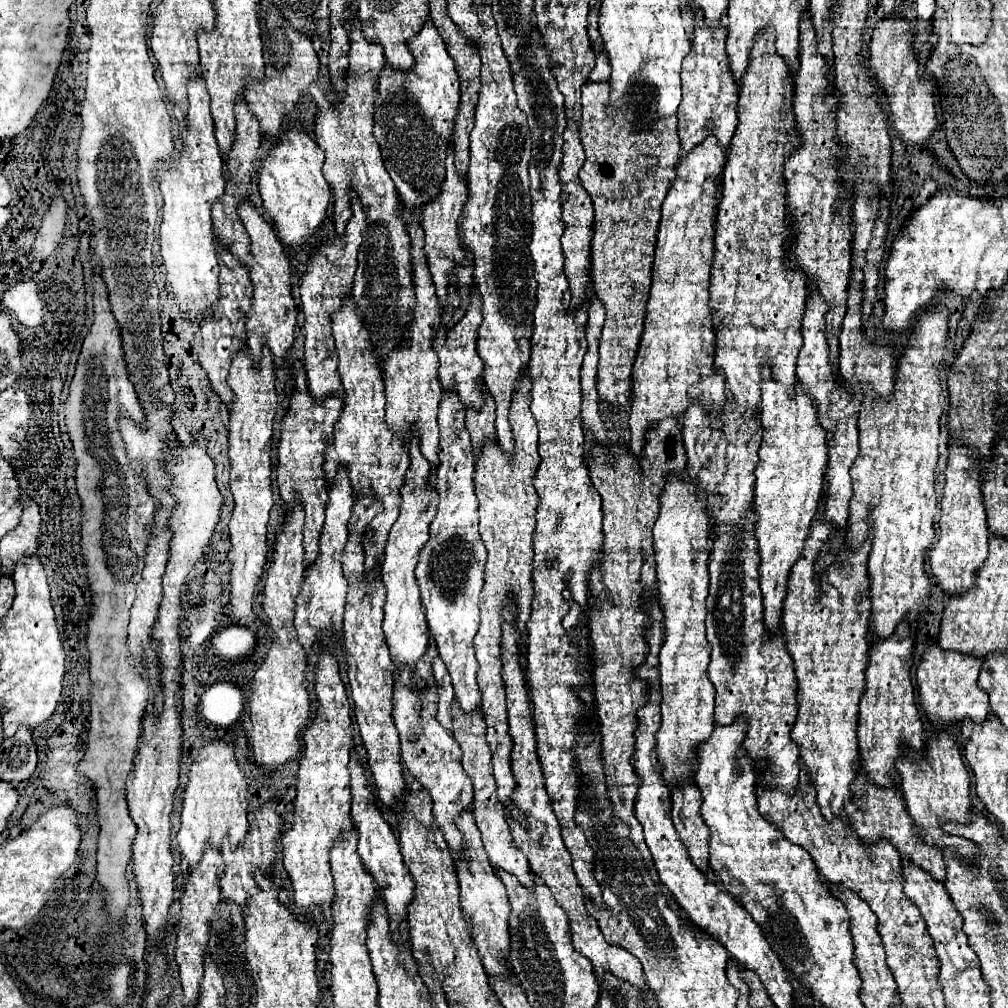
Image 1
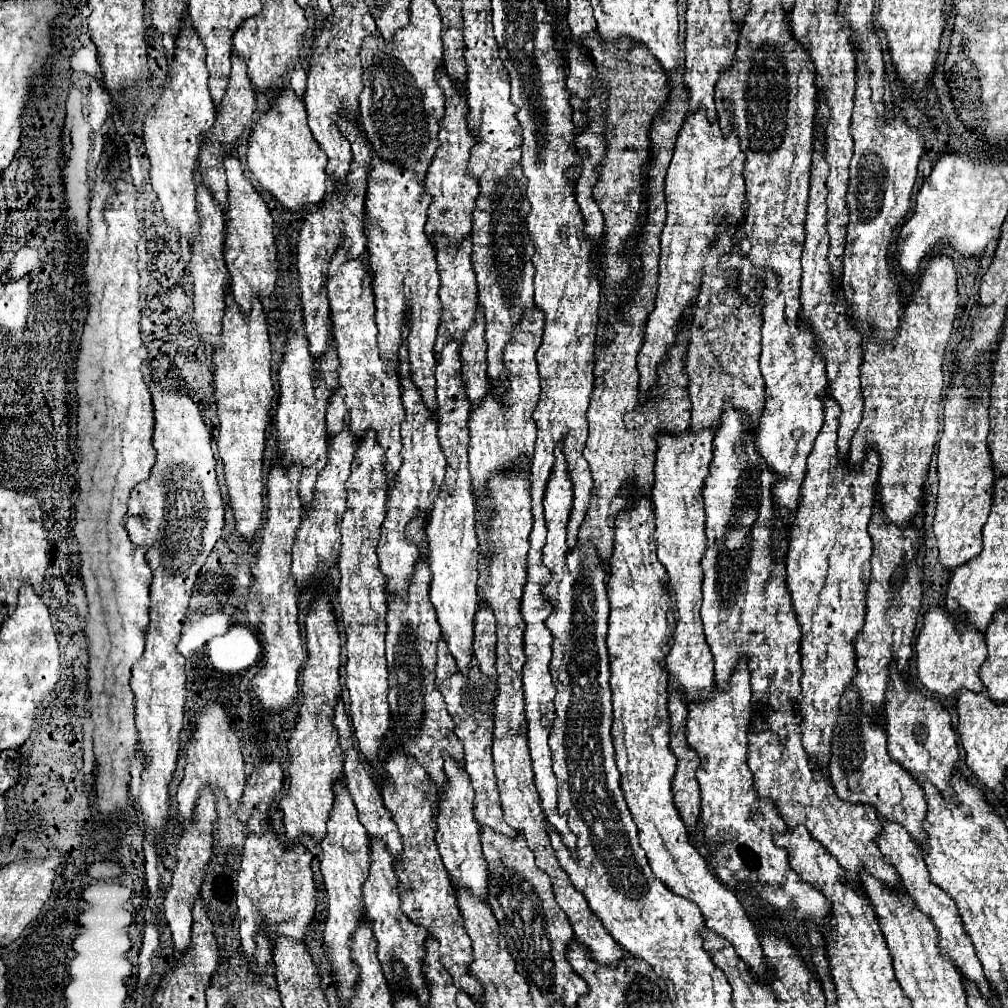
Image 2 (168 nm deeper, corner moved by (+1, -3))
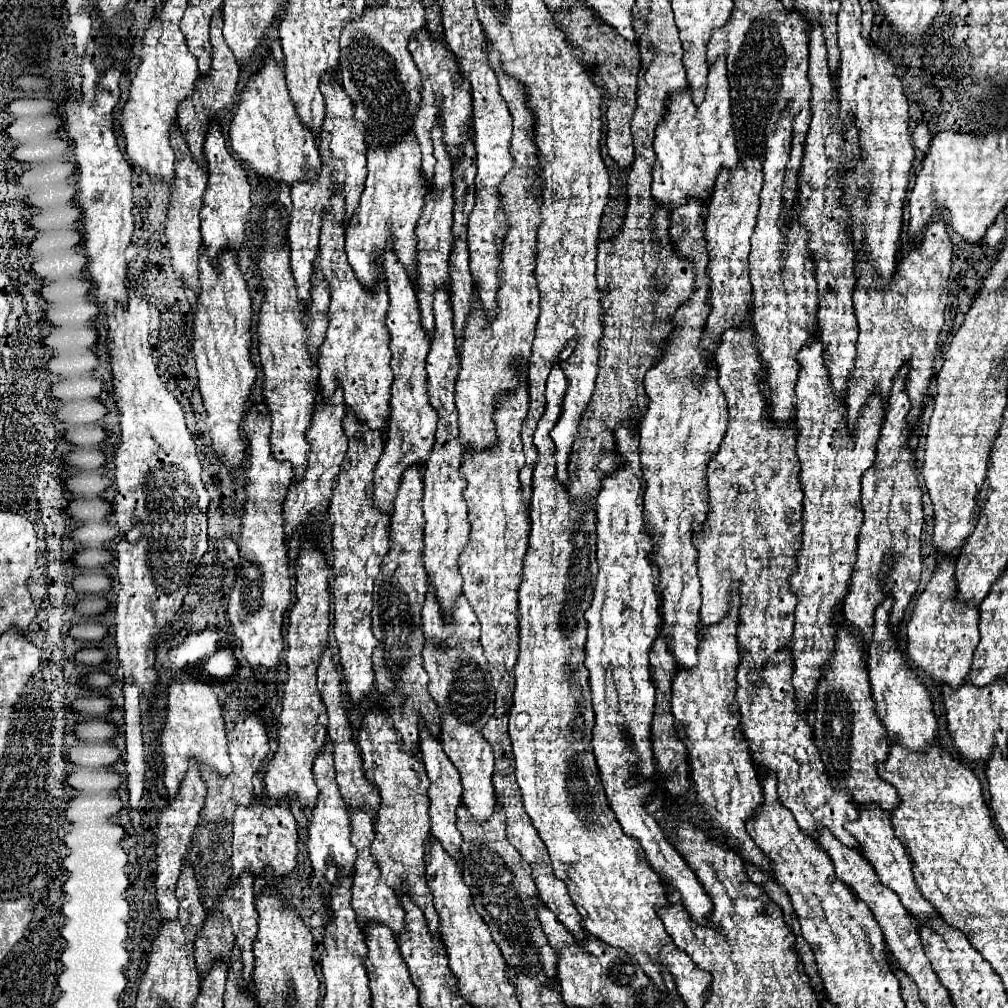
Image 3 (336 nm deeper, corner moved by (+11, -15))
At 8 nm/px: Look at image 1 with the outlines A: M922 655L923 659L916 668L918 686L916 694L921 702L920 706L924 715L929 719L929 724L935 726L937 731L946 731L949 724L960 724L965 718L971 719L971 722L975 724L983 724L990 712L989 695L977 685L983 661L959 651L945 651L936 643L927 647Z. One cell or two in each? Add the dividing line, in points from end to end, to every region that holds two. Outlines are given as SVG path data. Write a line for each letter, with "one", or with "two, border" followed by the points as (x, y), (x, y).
A: one

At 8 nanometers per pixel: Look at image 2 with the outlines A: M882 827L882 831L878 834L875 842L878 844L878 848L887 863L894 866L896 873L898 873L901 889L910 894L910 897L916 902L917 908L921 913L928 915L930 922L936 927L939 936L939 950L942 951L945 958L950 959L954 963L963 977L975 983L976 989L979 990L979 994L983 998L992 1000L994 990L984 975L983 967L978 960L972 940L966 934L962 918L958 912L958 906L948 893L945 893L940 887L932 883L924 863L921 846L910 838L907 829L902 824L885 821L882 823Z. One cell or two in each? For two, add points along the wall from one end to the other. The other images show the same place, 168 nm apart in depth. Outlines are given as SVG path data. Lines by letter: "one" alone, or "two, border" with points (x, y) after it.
A: one

